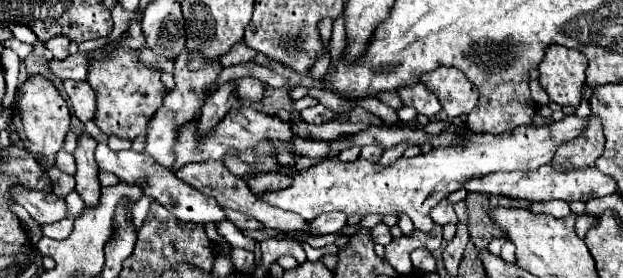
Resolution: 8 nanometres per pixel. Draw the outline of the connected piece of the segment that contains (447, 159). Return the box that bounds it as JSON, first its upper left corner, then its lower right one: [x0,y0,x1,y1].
[260,114,590,232]

